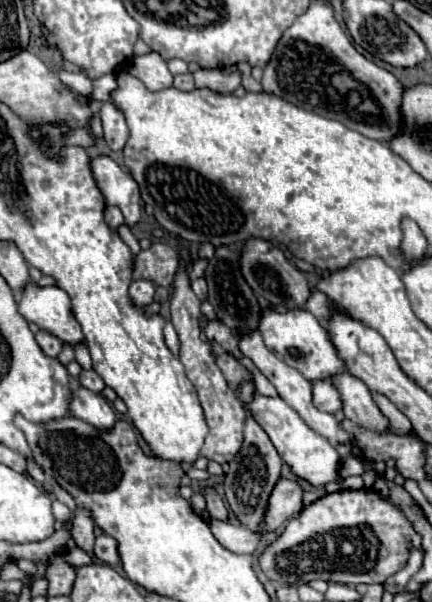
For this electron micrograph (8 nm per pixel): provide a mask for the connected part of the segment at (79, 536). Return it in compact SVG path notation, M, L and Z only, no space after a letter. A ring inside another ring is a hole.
M76 507L74 511L74 521L72 521L72 537L76 541L76 545L80 549L84 549L86 553L92 553L92 545L94 545L94 519L90 509L84 507Z

